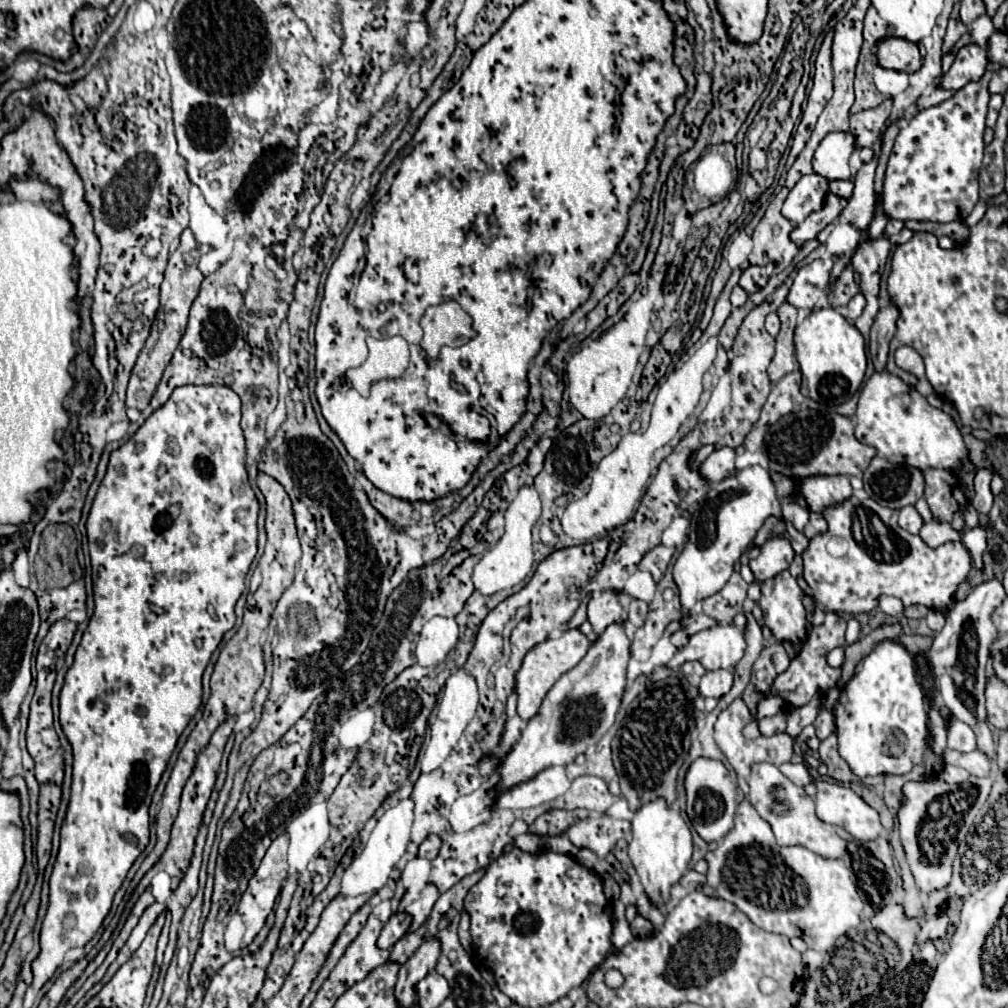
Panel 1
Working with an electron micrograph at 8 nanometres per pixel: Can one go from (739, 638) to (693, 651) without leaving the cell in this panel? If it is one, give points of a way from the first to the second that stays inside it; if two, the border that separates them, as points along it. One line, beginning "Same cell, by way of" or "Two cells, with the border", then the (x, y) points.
Same cell, by way of (716, 646)

